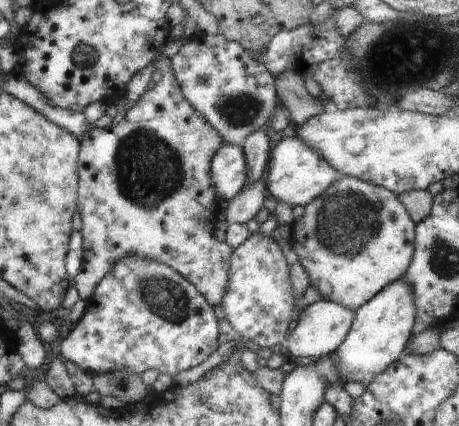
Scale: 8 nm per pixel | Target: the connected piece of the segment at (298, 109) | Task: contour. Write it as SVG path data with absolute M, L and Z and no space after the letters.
M296 70L280 72L275 77L275 88L279 93L281 105L287 109L293 126L302 126L308 118L329 109L321 98L315 98L304 86L304 78Z

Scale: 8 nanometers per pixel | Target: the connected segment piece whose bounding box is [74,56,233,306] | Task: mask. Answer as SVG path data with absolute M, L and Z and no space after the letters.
M167 56L160 57L156 63L156 69L162 72L162 80L152 89L148 89L134 106L129 106L124 119L120 120L118 124L109 126L108 128L92 128L82 136L83 148L80 151L79 162L79 176L80 176L80 196L79 196L79 211L82 218L81 235L83 238L82 264L80 270L75 276L76 290L78 290L79 298L86 300L90 298L95 292L95 289L102 282L104 276L107 276L114 268L114 264L118 260L122 260L124 256L140 256L140 258L148 258L148 260L156 260L160 264L168 264L170 268L174 268L183 277L187 277L189 281L204 297L214 306L223 302L224 295L227 292L228 286L228 271L231 270L231 265L228 260L231 259L233 249L226 244L226 242L216 242L214 234L214 226L218 220L218 212L216 212L216 189L215 184L212 184L211 163L222 148L224 140L216 128L212 128L200 114L196 114L196 109L188 104L186 98L182 96L180 88L176 86L174 74L172 74L172 66L170 66L170 59Z

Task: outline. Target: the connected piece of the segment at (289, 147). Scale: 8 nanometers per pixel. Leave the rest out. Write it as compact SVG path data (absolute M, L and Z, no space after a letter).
M286 133L276 146L271 148L266 171L267 193L272 196L272 201L290 206L311 204L318 196L327 192L340 176L338 170L332 168L323 156L306 146L304 141L293 133Z

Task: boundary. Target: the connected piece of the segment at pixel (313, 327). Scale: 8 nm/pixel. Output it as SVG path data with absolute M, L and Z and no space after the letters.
M320 299L308 305L300 314L296 328L288 338L288 344L284 347L285 354L294 361L318 361L328 354L332 354L346 338L354 320L355 310L350 310L342 304L336 304L328 299Z

